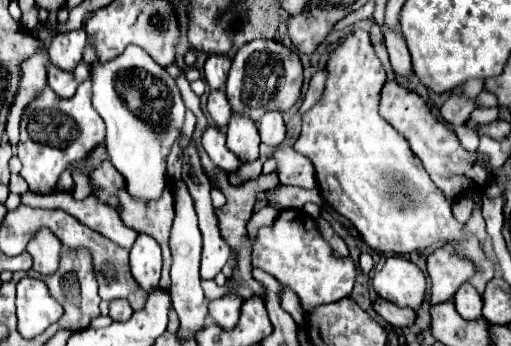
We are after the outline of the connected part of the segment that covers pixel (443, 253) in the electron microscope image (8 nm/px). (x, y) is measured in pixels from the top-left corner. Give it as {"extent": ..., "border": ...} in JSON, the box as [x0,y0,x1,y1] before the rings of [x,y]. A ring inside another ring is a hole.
{"extent":[428,245,476,305],"border":[[[444,245],[436,249],[428,257],[428,275],[432,281],[432,291],[430,291],[430,305],[444,303],[454,297],[456,289],[472,279],[476,269],[468,265],[468,261],[460,261],[456,253],[452,253],[452,245]]]}

